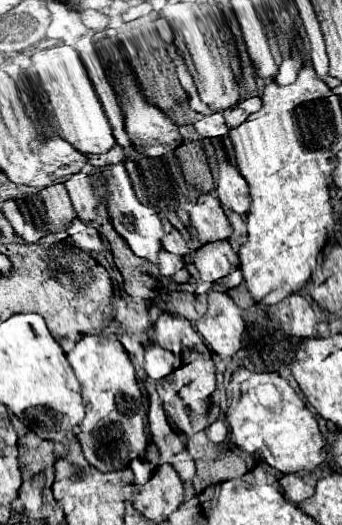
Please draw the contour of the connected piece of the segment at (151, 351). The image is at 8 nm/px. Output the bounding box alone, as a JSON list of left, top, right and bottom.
[144,344,182,380]

